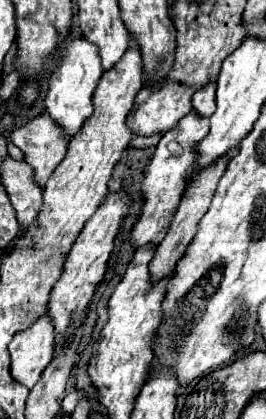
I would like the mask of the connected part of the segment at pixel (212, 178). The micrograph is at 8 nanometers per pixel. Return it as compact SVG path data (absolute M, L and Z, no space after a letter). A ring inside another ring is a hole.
M225 154L225 156L221 156L215 164L209 164L207 168L203 168L201 172L195 174L193 182L189 184L189 192L185 192L185 196L181 198L181 204L179 204L179 208L177 208L177 214L175 214L175 218L173 218L173 222L171 222L171 228L169 228L165 240L157 246L157 252L155 252L155 256L153 256L151 264L149 264L149 272L151 272L151 278L153 278L153 280L159 280L159 278L167 276L169 272L173 272L177 260L185 254L185 248L189 246L189 242L191 242L193 236L195 236L195 230L197 230L199 220L203 218L203 214L207 212L207 208L209 208L209 204L211 204L213 192L215 192L215 188L217 188L219 178L223 176L223 172L225 172L225 168L227 168L229 158L231 158L231 154Z

